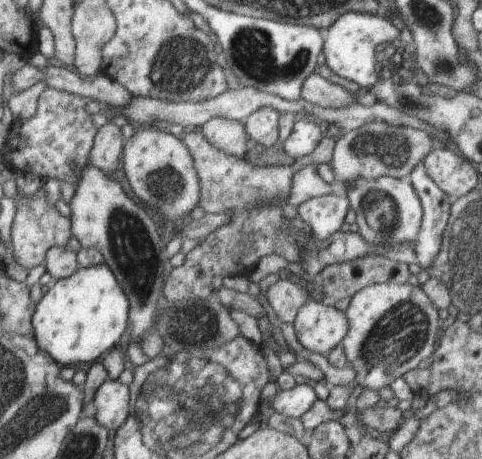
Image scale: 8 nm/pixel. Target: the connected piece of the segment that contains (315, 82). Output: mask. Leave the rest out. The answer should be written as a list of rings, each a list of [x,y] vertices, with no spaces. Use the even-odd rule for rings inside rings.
[[[317,73],[310,74],[302,84],[301,98],[321,108],[344,108],[357,102],[357,96],[340,86],[322,78]]]

